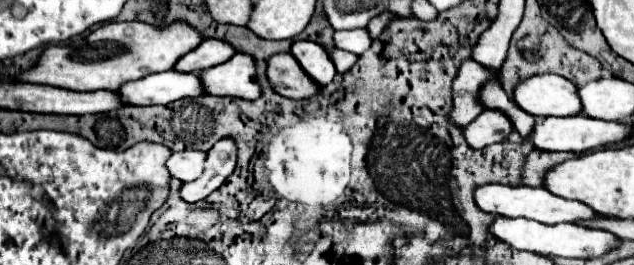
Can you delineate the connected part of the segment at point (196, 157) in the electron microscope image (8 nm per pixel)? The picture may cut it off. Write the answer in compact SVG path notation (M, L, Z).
M179 151L169 157L167 167L169 173L181 181L193 181L203 173L205 167L205 151Z

